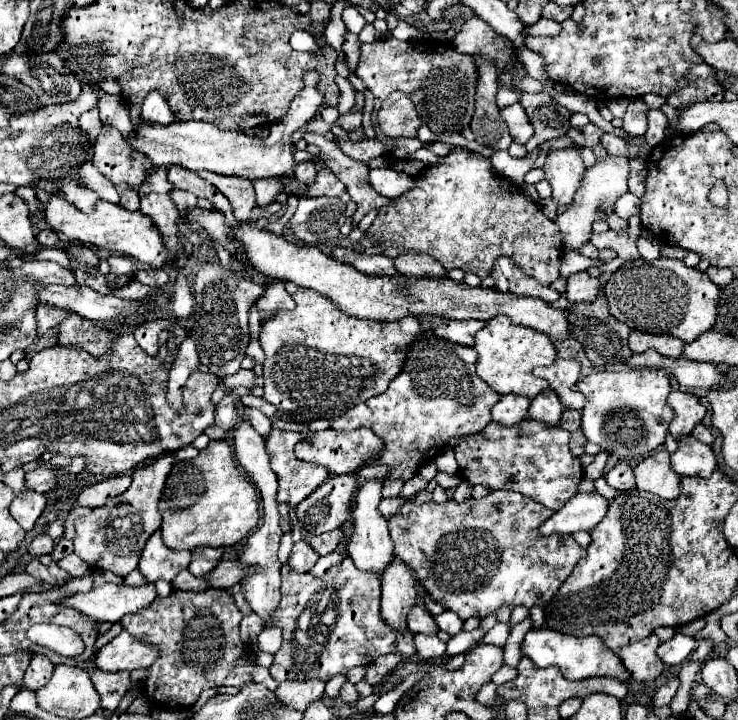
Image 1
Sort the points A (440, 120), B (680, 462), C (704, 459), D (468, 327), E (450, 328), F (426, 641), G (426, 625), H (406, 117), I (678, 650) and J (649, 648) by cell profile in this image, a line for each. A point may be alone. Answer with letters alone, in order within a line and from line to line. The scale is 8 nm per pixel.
A
B C
D E
F
G
H
I
J

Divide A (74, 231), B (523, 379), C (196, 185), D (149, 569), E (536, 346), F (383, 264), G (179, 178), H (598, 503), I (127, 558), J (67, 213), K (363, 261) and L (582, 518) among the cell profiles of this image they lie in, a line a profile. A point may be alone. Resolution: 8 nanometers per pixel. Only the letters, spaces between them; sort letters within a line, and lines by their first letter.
A J
B E
C G
D
F K
H L
I

